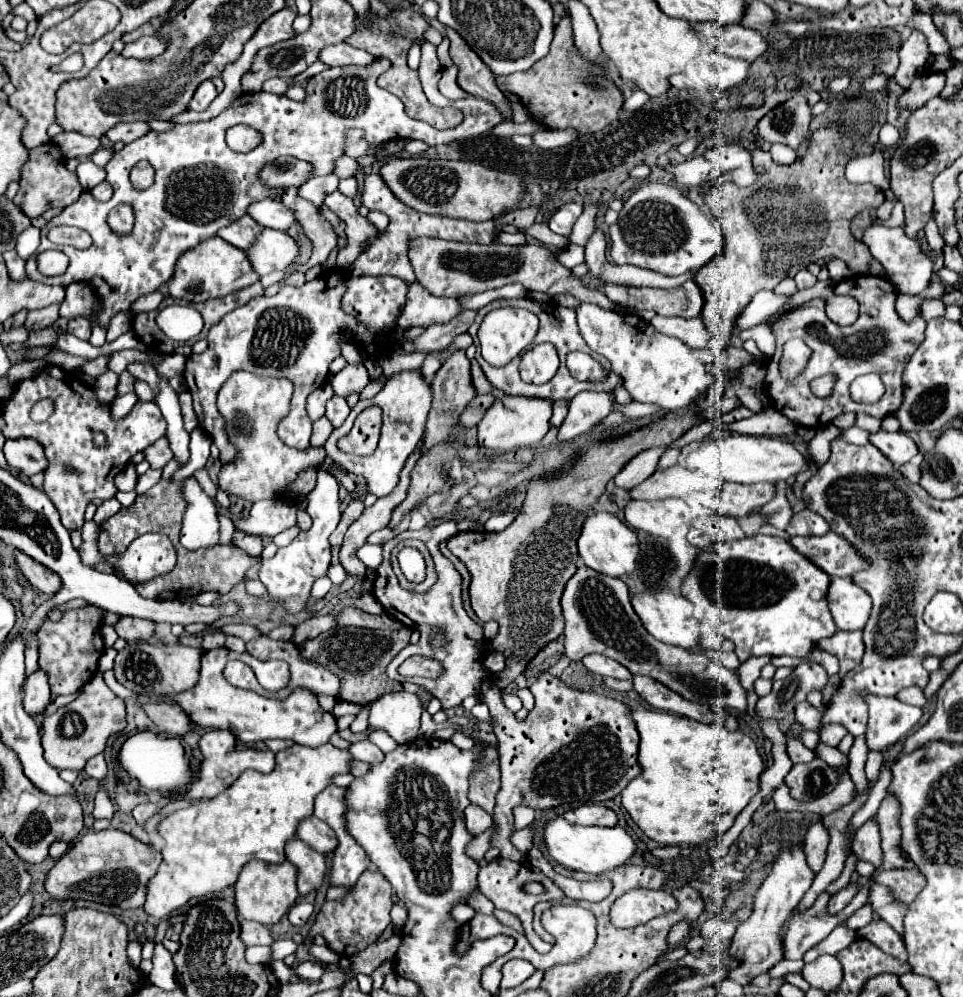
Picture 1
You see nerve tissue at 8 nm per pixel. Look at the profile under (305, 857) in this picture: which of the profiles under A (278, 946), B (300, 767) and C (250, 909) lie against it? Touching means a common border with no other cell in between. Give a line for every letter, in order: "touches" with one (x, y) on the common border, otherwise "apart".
A: apart
B: touches (284, 846)
C: touches (296, 876)

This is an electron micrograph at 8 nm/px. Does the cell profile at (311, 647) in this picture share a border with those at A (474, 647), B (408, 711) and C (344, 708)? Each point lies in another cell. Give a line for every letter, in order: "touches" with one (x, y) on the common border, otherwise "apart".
A: touches (389, 663)
B: touches (384, 694)
C: touches (349, 702)

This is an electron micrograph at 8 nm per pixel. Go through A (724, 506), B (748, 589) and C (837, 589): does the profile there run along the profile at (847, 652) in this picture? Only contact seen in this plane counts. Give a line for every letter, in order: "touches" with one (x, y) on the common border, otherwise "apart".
A: apart
B: touches (824, 638)
C: touches (849, 630)

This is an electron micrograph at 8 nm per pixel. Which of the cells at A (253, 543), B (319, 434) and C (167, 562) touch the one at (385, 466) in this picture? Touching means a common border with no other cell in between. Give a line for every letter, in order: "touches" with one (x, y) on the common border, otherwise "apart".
A: apart
B: touches (328, 436)
C: apart

